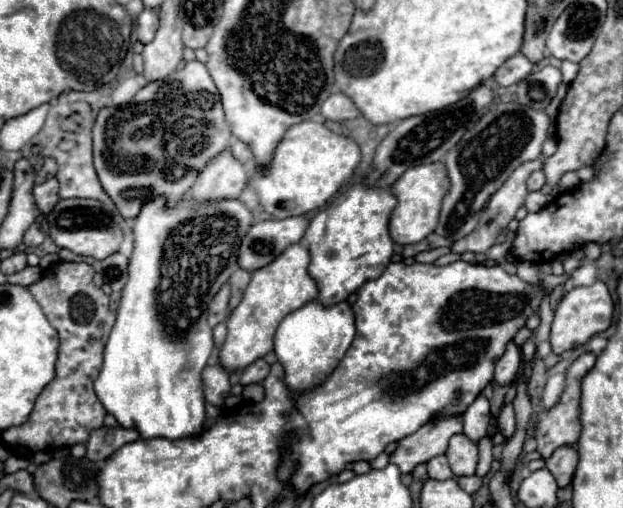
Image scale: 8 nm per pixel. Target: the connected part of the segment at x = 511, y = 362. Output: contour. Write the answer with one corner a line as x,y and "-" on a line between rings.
509,341
503,357
495,365
495,381
499,385
509,385
521,367
521,349

